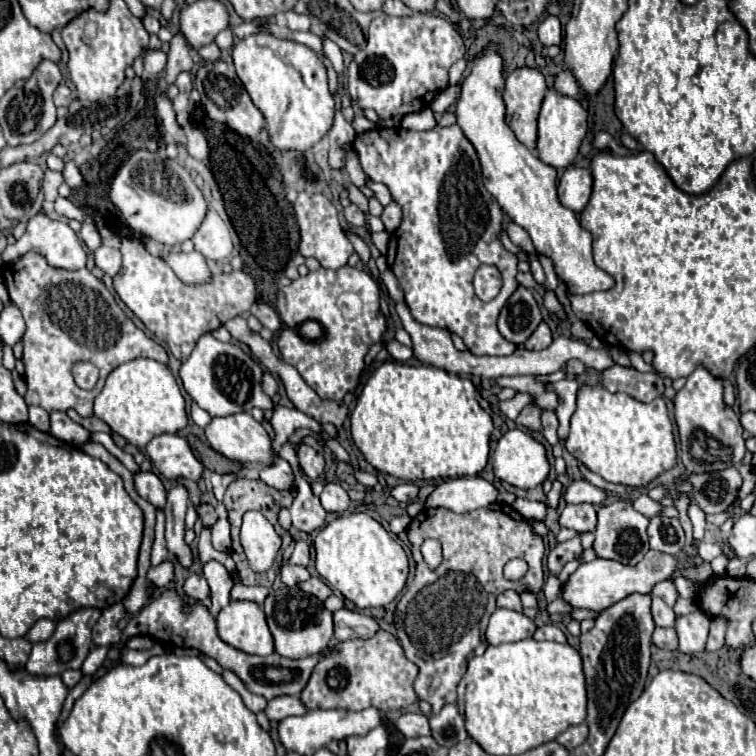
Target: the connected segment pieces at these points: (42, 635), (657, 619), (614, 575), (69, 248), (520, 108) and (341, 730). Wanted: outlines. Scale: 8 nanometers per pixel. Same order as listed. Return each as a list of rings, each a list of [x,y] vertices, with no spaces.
[[[40,619],[36,621],[36,625],[26,633],[26,639],[30,643],[38,643],[38,641],[46,641],[56,629],[56,623],[52,619]]]
[[[652,595],[652,617],[656,627],[674,627],[674,611],[660,599]]]
[[[650,549],[646,553],[646,557],[638,563],[638,565],[624,565],[620,561],[608,561],[608,559],[596,559],[592,563],[582,563],[576,573],[568,579],[568,583],[562,589],[562,597],[568,599],[568,603],[572,607],[584,607],[584,609],[592,609],[592,611],[604,611],[610,605],[614,605],[616,601],[622,601],[624,597],[632,595],[632,593],[642,593],[642,595],[650,595],[654,585],[660,581],[666,581],[672,577],[672,573],[676,571],[676,567],[690,563],[692,559],[686,555],[686,551],[682,551],[680,555],[666,555],[660,551]]]
[[[38,213],[36,217],[32,217],[28,221],[28,229],[22,239],[18,239],[14,245],[6,247],[6,251],[2,253],[2,261],[4,261],[4,265],[10,265],[12,261],[18,261],[28,251],[40,253],[48,261],[48,265],[52,265],[54,269],[76,271],[86,265],[86,251],[84,251],[82,243],[78,241],[76,233],[70,229],[70,225],[64,221],[58,221],[58,219],[50,219],[48,215],[42,215],[42,213]]]
[[[520,67],[506,77],[504,103],[508,109],[508,123],[516,137],[534,153],[538,139],[538,113],[546,93],[544,75],[538,69]]]
[[[314,709],[306,711],[300,717],[286,717],[278,723],[278,739],[286,747],[286,751],[294,751],[300,755],[312,755],[318,749],[326,747],[334,739],[346,739],[350,735],[366,735],[370,729],[382,723],[382,715],[378,709],[364,711],[340,711],[340,709]]]

